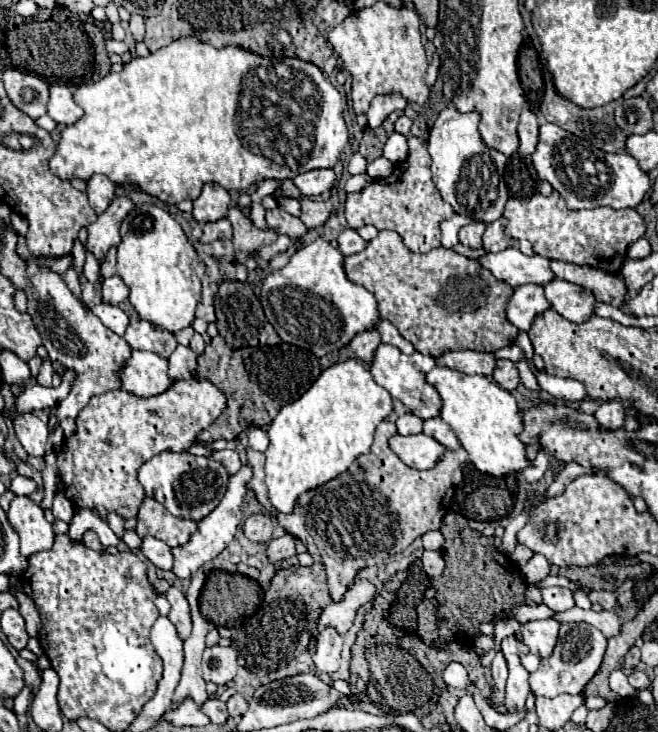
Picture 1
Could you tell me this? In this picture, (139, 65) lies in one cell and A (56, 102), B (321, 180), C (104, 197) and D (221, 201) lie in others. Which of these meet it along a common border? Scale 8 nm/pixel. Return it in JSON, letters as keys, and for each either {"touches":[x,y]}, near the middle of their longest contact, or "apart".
{"A":{"touches":[79,106]},"B":{"touches":[311,169]},"C":{"touches":[104,175]},"D":{"touches":[214,183]}}

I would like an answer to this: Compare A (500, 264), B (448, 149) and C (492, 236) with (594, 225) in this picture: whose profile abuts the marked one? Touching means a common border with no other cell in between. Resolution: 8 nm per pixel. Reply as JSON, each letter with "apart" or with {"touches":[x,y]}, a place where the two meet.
{"A":{"touches":[543,256]},"B":{"touches":[504,206]},"C":{"touches":[505,227]}}

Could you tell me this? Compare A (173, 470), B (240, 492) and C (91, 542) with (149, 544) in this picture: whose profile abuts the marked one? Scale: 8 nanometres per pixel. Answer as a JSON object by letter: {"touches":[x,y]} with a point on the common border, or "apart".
{"A":"apart","B":{"touches":[173,558]},"C":"apart"}

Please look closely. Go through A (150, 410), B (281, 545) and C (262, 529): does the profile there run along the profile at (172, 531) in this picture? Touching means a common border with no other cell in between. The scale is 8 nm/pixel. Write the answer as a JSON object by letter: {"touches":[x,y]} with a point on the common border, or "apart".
{"A":{"touches":[139,505]},"B":"apart","C":"apart"}

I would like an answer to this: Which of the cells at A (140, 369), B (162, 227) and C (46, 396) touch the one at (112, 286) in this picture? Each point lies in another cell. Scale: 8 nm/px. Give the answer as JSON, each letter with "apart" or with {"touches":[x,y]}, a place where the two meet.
{"A":"apart","B":{"touches":[125,284]},"C":"apart"}

